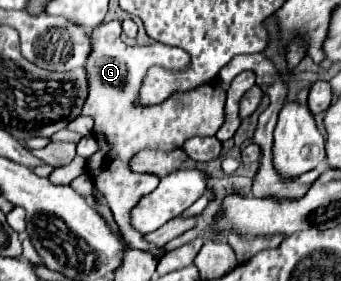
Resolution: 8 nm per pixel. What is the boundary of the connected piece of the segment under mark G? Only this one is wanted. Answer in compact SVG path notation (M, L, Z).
M114 20L102 24L90 36L90 40L94 42L94 50L86 62L86 70L90 72L90 94L86 98L82 114L94 118L94 138L98 140L100 150L92 158L88 158L88 172L92 174L96 186L106 194L112 216L124 238L132 244L132 248L150 252L156 260L160 260L166 250L144 240L144 234L130 224L132 208L140 202L142 196L150 194L160 180L152 174L134 174L126 170L126 158L130 158L130 154L136 154L142 148L172 150L180 148L192 136L214 136L226 120L226 92L214 84L190 90L190 94L176 94L174 98L168 98L162 106L134 106L138 86L142 84L142 78L146 76L146 70L150 66L158 64L168 70L182 70L188 64L190 56L184 50L170 48L166 44L156 44L152 46L152 50L150 46L126 46L120 40L120 30L120 22Z

